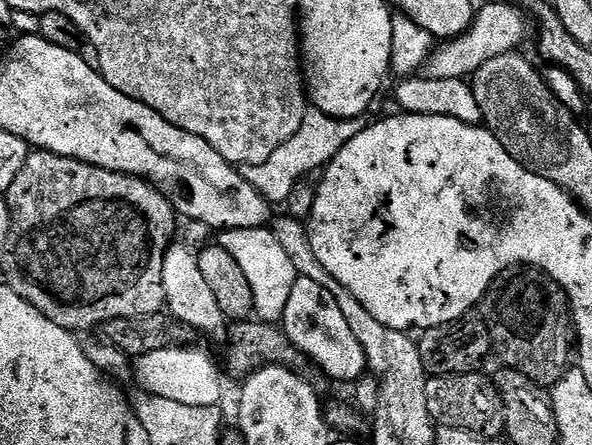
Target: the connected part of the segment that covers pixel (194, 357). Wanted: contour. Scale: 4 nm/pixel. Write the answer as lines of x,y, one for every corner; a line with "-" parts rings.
169,346
145,353
135,363
135,381
138,388
149,394
191,407
218,406
223,395
223,381
216,365
207,354
188,346

